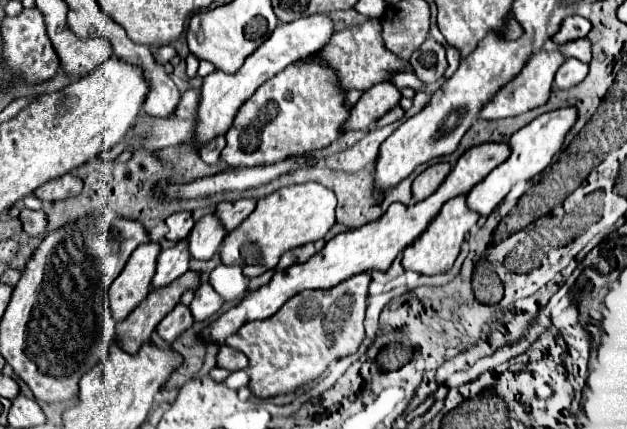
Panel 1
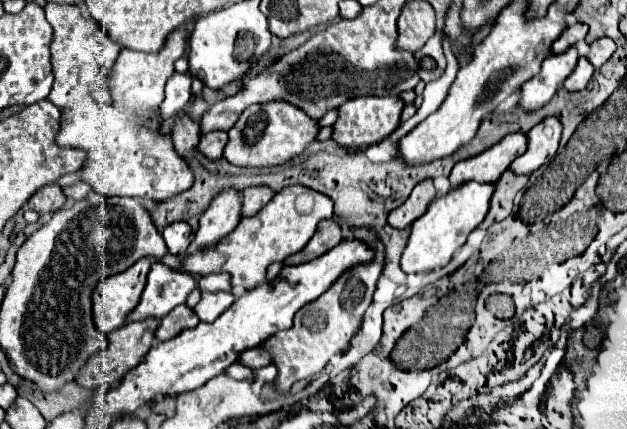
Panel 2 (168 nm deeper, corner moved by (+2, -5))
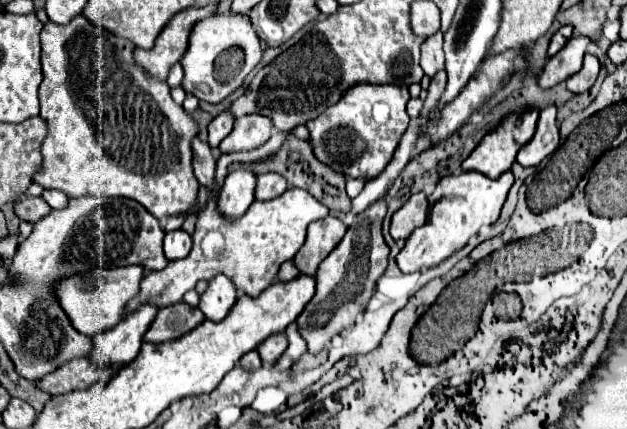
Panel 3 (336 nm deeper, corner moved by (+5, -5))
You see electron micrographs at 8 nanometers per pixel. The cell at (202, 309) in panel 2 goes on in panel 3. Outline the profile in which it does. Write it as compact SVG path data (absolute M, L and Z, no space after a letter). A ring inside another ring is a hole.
M220 274L210 280L208 290L200 296L198 308L204 312L208 320L220 322L234 302L236 302L236 288L226 276Z

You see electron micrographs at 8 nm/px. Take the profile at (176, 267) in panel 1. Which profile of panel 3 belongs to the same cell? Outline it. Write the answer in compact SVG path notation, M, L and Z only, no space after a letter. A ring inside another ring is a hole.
M152 302L140 304L134 312L126 314L120 324L94 338L94 350L90 352L90 358L100 366L132 362L140 352L144 334L156 318L158 310L160 306Z

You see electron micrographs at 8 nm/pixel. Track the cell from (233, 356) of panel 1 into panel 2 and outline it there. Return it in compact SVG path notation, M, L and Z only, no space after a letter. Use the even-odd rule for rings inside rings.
M251 348L251 350L243 352L243 356L239 356L239 362L257 370L257 368L271 364L271 354L265 348Z

